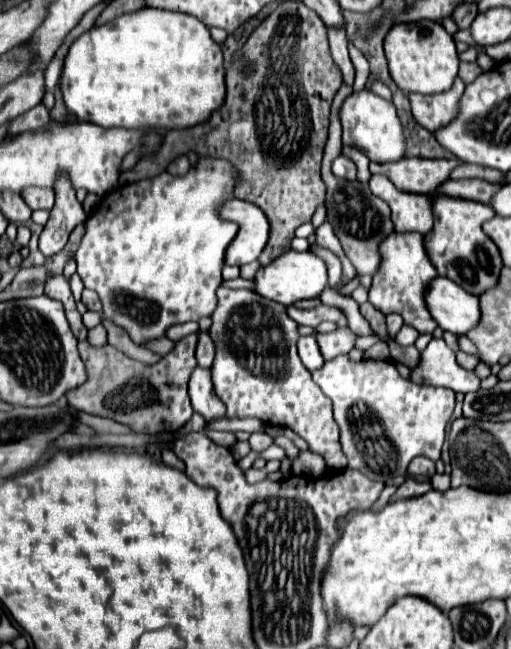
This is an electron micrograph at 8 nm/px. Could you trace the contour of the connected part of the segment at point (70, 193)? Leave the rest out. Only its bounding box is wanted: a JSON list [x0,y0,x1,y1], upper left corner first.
[40,178,86,258]

